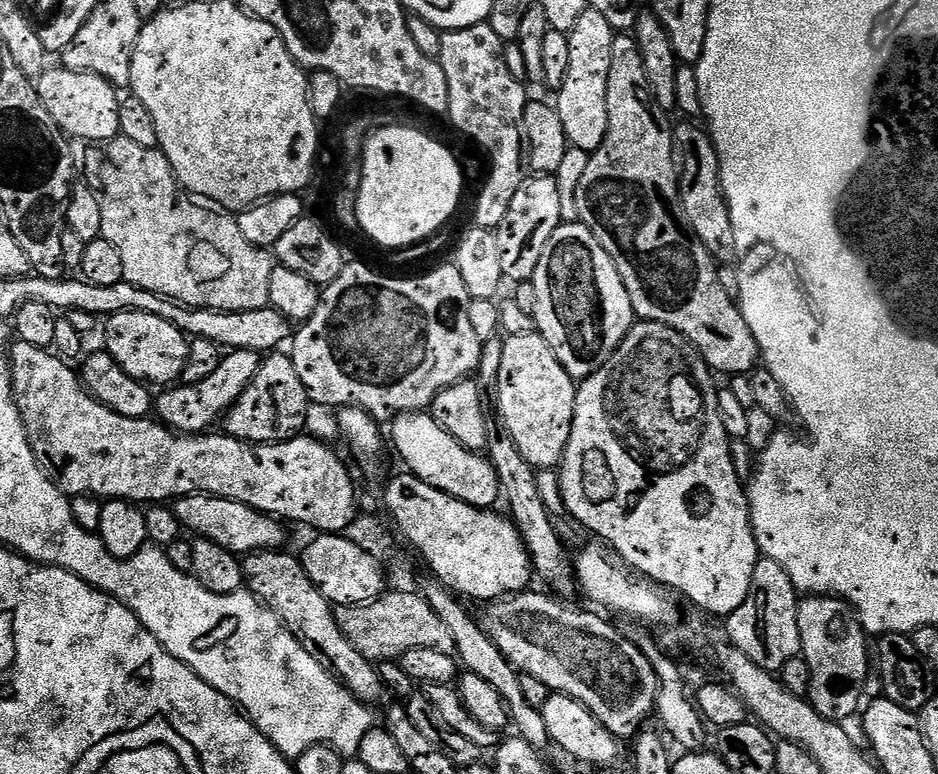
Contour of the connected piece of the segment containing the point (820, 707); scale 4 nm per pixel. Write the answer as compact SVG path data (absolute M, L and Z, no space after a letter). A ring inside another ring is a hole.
M805 595L798 603L800 651L810 666L807 699L822 718L848 722L865 699L864 683L870 671L870 643L856 611L837 596Z

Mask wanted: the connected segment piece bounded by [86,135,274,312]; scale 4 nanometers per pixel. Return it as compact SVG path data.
M118 135L113 140L103 141L97 148L100 149L88 160L86 180L98 198L98 206L102 206L101 237L111 242L122 257L125 284L165 296L189 310L209 308L215 312L245 312L269 307L273 253L246 242L242 230L238 230L235 215L205 206L185 192L159 147L147 148Z

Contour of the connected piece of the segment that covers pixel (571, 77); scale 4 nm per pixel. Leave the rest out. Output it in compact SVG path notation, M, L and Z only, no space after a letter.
M590 6L568 33L570 70L566 70L566 82L562 82L555 93L554 107L558 118L562 118L569 145L583 154L596 152L606 138L606 82L610 78L610 49L614 46L616 35L606 17Z

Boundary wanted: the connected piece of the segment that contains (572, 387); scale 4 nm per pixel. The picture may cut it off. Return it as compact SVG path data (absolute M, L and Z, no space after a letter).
M539 332L509 336L504 340L502 366L498 373L500 414L518 452L532 469L552 470L563 461L574 422L577 387L577 381L572 379L562 362L558 362L554 350L550 350L550 346L540 337Z

